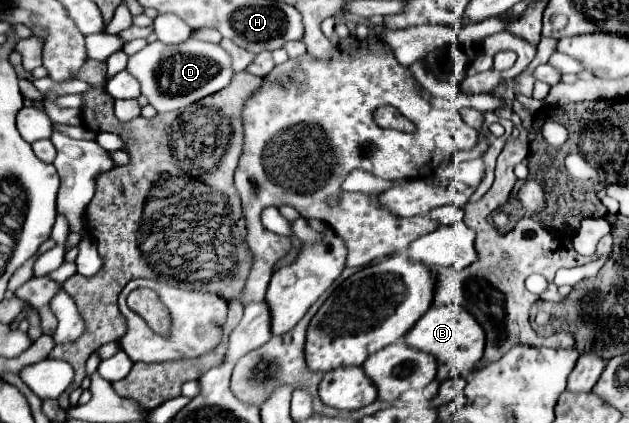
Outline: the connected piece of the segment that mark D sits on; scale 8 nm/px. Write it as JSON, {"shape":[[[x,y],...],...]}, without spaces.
{"shape":[[[195,38],[175,46],[167,46],[159,40],[147,44],[129,58],[127,70],[141,82],[141,92],[147,96],[149,104],[157,108],[157,112],[171,112],[189,106],[199,98],[229,86],[235,74],[231,66],[231,54],[221,44],[201,42]]]}

